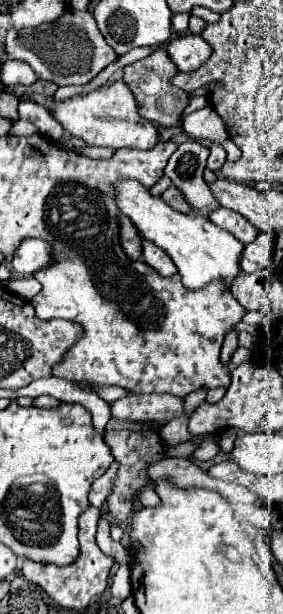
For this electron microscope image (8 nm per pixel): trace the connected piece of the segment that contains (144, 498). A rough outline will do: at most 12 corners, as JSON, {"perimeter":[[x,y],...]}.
{"perimeter":[[150,485],[142,487],[136,501],[142,507],[158,505],[158,495]]}

